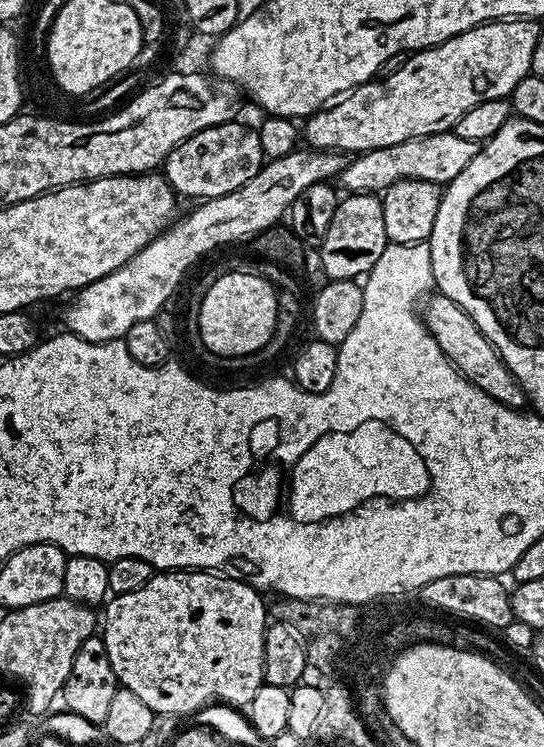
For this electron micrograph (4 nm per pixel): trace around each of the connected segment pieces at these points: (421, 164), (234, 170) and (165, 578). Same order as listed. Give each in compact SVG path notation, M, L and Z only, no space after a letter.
M454 130L446 132L435 132L429 136L418 138L406 138L402 142L394 142L394 146L382 146L369 152L361 152L355 158L349 159L348 164L338 177L338 184L345 193L371 192L382 194L394 182L403 180L421 180L422 182L434 182L446 186L470 162L481 150L482 144L479 140L470 138L458 138Z
M229 122L210 126L190 138L186 138L186 142L182 142L178 146L174 146L174 150L170 150L170 154L162 165L162 175L177 197L197 196L196 200L200 202L218 198L228 195L232 191L238 191L258 174L260 168L266 163L264 151L258 142L258 131L255 127L247 128L246 125L240 123Z
M160 570L140 589L130 590L121 596L113 595L103 609L104 616L102 612L102 635L106 642L106 654L110 654L110 666L114 666L119 687L128 688L134 694L138 694L138 698L142 698L142 702L146 702L146 706L150 706L157 714L163 712L196 714L209 702L223 702L228 706L247 706L264 683L264 632L268 629L270 617L266 601L264 602L260 596L263 595L249 584L231 580L228 576L217 574L212 570Z

